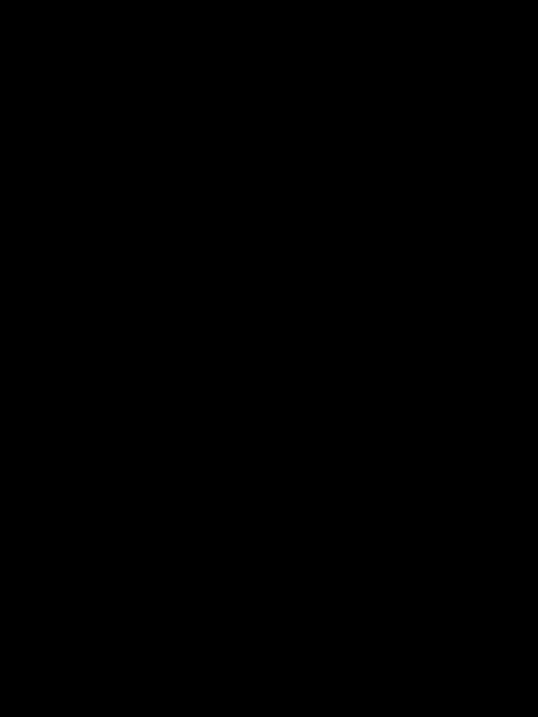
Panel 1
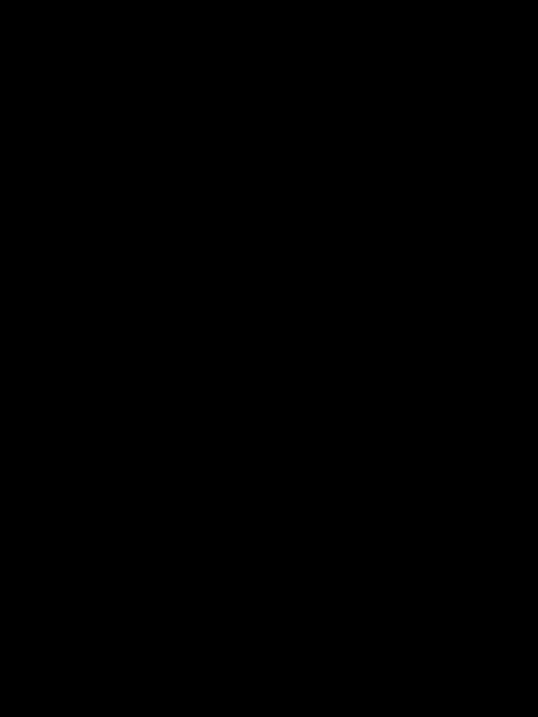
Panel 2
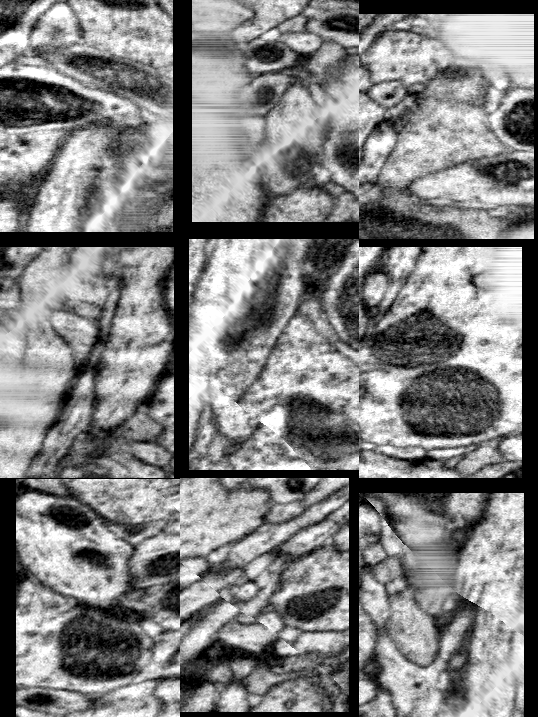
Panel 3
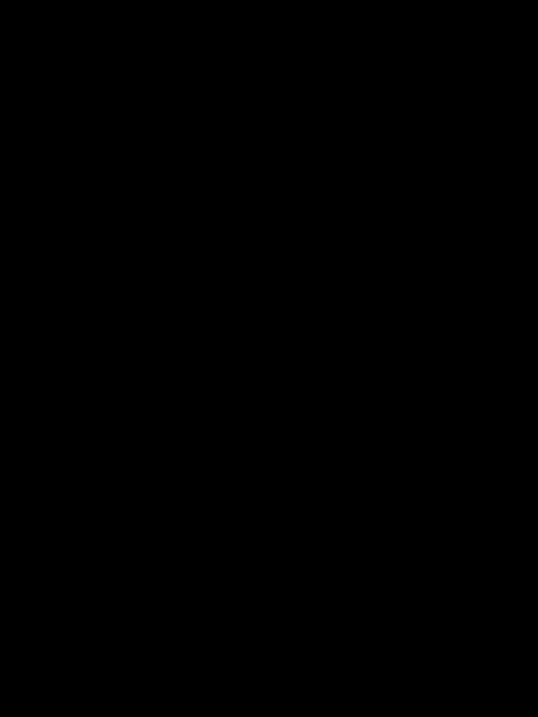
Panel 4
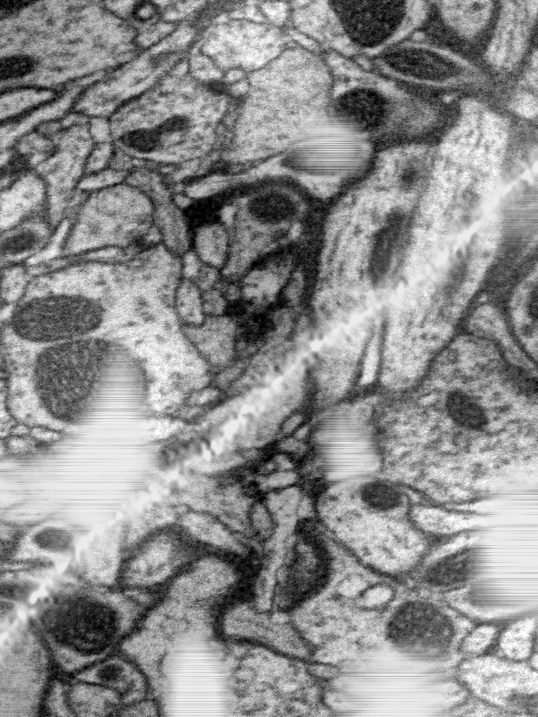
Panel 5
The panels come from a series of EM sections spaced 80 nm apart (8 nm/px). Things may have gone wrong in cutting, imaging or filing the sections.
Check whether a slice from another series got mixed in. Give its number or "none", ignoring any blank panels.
none

